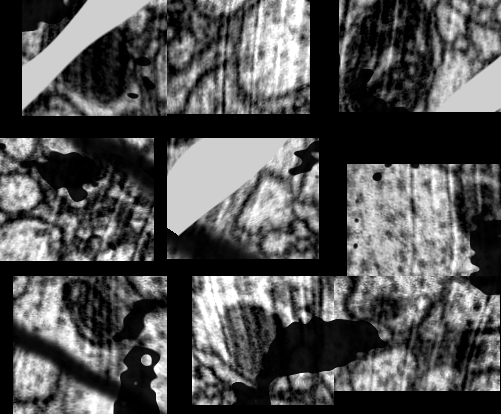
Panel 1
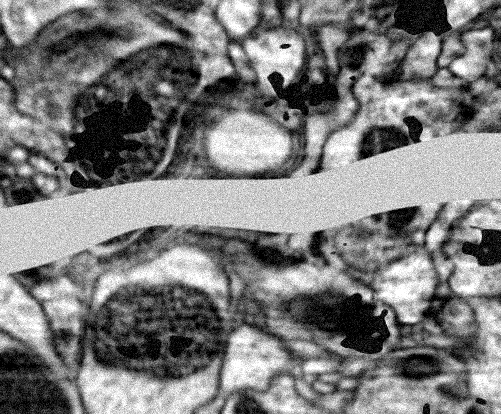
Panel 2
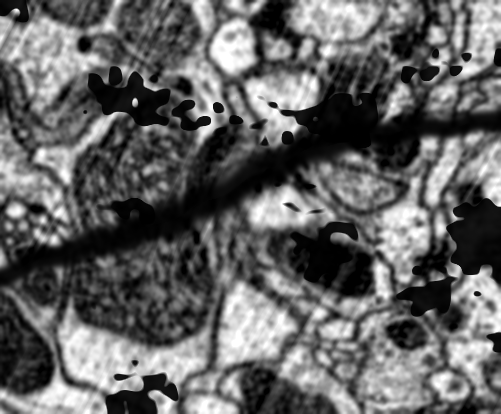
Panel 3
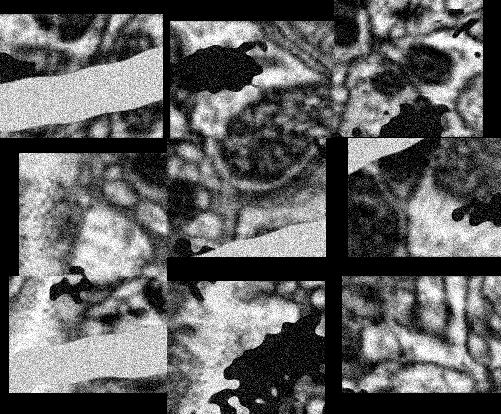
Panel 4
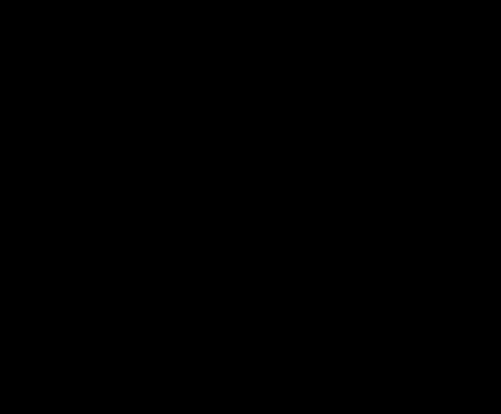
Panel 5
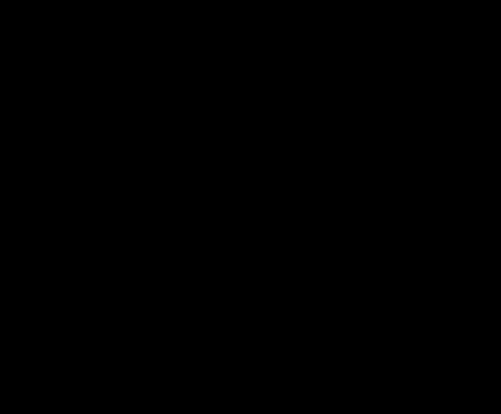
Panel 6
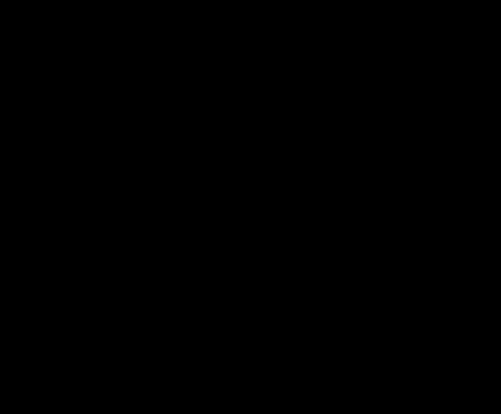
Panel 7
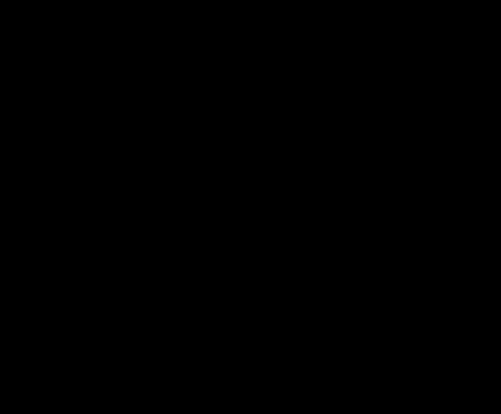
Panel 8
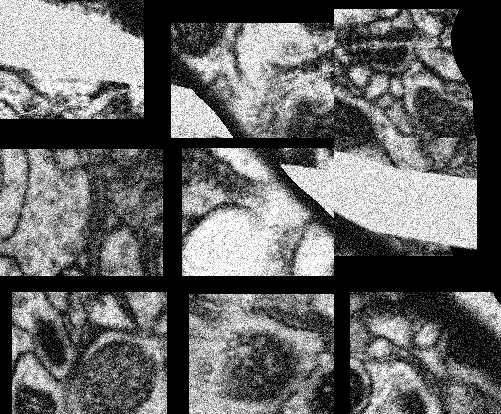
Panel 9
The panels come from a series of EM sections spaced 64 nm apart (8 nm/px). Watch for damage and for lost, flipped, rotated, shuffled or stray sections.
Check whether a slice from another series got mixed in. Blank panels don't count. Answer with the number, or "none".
1

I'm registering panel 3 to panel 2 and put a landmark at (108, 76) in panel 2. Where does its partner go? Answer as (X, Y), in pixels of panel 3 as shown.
(115, 137)

